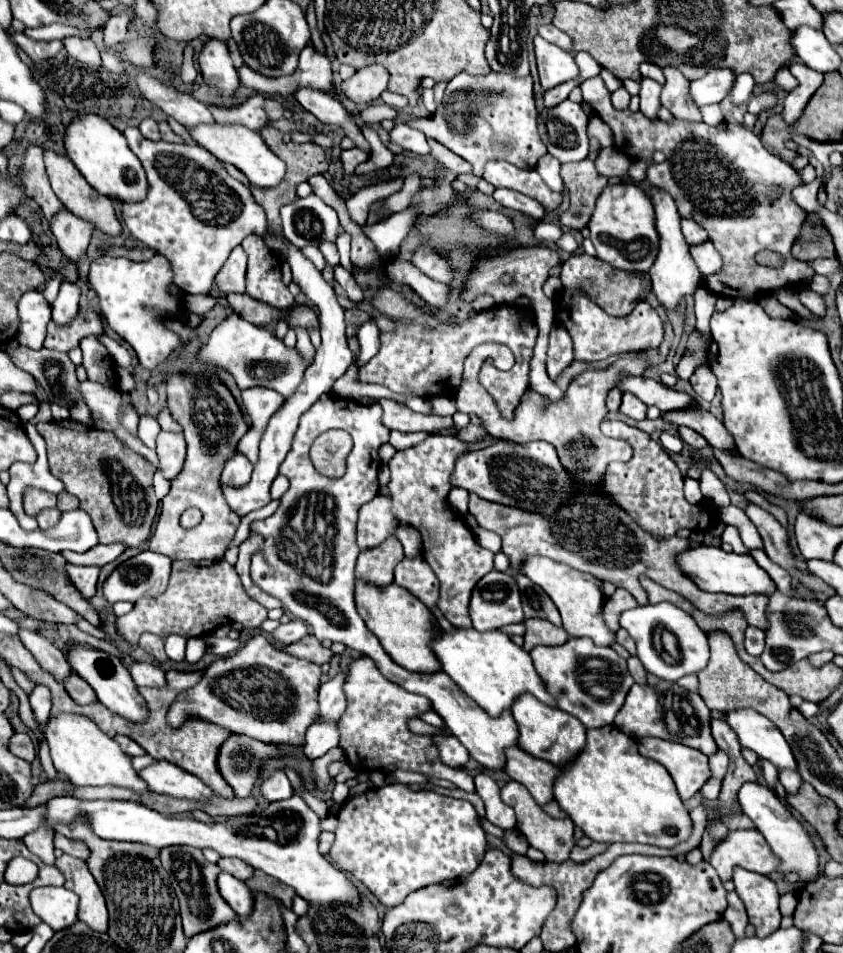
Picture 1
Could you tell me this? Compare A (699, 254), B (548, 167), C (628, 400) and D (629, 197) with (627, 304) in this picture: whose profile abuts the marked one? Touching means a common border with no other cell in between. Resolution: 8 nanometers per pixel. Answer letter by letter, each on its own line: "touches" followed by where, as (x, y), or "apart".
A: apart
B: apart
C: apart
D: touches (617, 268)

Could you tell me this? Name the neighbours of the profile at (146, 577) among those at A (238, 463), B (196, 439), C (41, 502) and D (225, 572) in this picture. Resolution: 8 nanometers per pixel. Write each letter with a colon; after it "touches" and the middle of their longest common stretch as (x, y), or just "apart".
A: apart
B: touches (161, 553)
C: apart
D: touches (165, 588)

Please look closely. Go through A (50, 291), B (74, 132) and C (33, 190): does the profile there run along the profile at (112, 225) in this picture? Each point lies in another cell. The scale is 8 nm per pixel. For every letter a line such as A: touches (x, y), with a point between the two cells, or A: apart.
A: apart
B: touches (85, 179)
C: touches (50, 181)

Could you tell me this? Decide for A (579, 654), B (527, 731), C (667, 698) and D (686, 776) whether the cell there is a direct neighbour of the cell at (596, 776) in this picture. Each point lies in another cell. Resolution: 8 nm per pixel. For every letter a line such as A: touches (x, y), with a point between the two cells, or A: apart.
A: touches (599, 727)
B: touches (579, 752)
C: touches (623, 732)
D: touches (663, 767)

